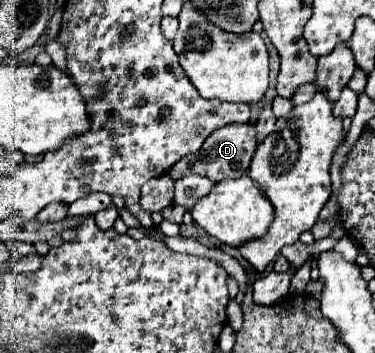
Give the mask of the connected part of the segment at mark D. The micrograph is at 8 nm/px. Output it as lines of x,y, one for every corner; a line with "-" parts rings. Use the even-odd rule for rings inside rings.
227,124
219,130
215,130
205,140
205,144
199,148
199,152
189,154
189,156
181,158
177,164
173,164
173,168
169,168
169,172
167,172
167,176
171,180
177,180
181,176
199,174
199,176
207,176
213,182
221,182
225,178
237,178
249,168
249,162
255,154
255,148
257,148
257,142
255,142
253,124

